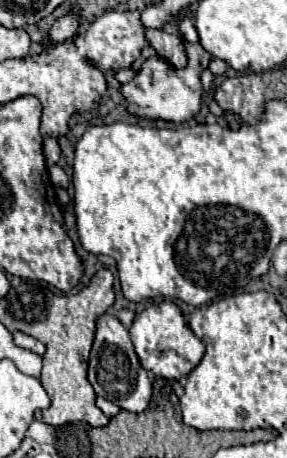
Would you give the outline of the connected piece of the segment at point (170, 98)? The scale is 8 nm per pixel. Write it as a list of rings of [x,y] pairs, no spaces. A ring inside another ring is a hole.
[[[183,42],[183,48],[187,52],[189,64],[183,70],[173,68],[171,64],[167,64],[167,60],[163,60],[161,56],[153,56],[147,58],[141,66],[141,70],[135,74],[133,80],[129,80],[127,84],[121,86],[121,94],[127,100],[127,112],[139,118],[147,118],[147,120],[165,120],[165,122],[187,122],[191,118],[195,118],[201,110],[201,72],[207,70],[209,62],[211,62],[211,54],[205,52],[201,48],[201,44],[191,44],[191,42]]]

